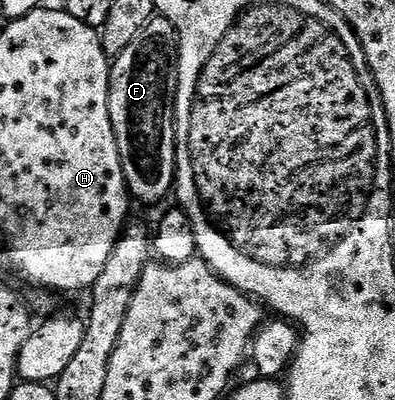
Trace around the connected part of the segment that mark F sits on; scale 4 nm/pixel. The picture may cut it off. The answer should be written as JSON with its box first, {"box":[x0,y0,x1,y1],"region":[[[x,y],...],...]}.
{"box":[110,19,178,203],"region":[[[150,19],[136,41],[113,60],[110,69],[110,120],[120,149],[126,189],[137,202],[158,203],[174,189],[174,102],[178,92],[174,34],[174,26],[167,19]]]}

